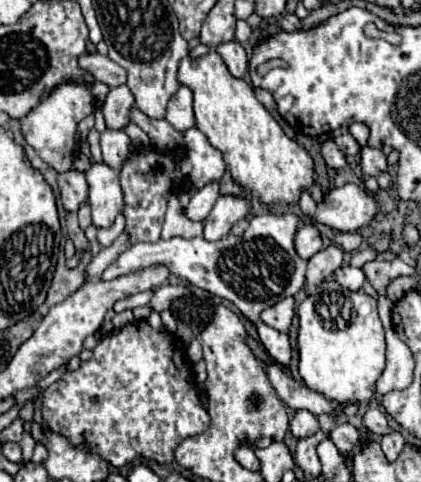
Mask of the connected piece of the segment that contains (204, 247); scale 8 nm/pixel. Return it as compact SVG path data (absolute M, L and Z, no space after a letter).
M263 213L251 217L249 229L241 237L229 233L219 241L207 241L205 237L173 237L169 241L157 243L133 243L127 251L123 251L117 261L113 261L101 275L101 279L115 279L121 275L129 275L137 269L149 265L165 265L171 275L177 275L191 285L209 291L211 295L223 297L231 301L255 327L259 339L273 361L281 365L289 365L293 359L293 347L287 333L271 329L259 321L259 313L263 309L279 303L283 297L297 295L305 287L305 269L307 261L295 253L293 239L303 221L293 213Z

